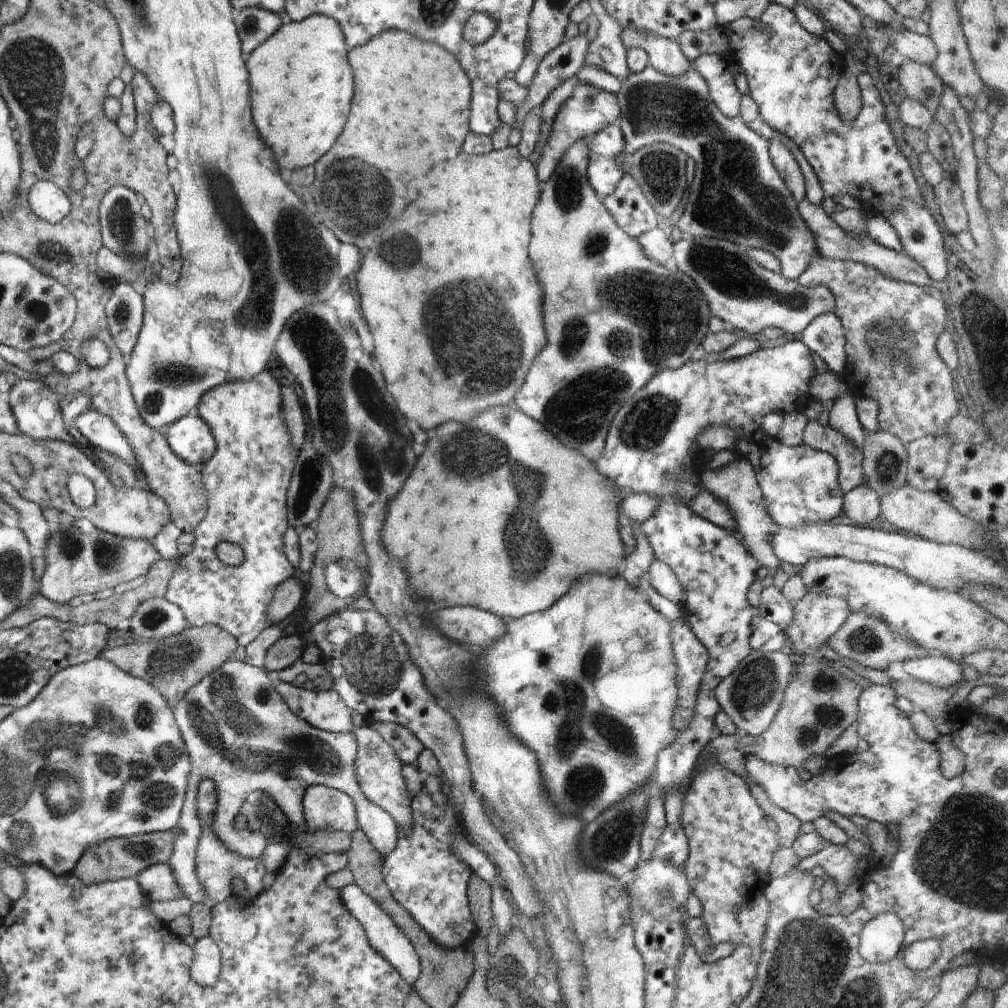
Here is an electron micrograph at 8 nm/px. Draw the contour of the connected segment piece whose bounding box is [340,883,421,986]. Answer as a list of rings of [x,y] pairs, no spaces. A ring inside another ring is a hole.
[[[356,883],[346,885],[341,891],[341,901],[350,911],[350,914],[362,925],[368,944],[379,952],[410,985],[415,984],[421,973],[421,962],[412,946],[412,943],[404,936],[404,933],[396,926],[396,923],[382,910]]]

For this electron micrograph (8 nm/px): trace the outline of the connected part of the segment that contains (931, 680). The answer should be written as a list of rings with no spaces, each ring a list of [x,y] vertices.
[[[928,654],[922,658],[912,658],[903,662],[902,670],[906,677],[932,686],[948,688],[962,683],[962,668],[957,660],[945,655]]]

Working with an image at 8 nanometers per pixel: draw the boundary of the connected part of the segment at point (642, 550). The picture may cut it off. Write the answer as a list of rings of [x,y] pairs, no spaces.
[[[632,520],[631,523],[635,536],[635,549],[626,555],[626,569],[622,576],[626,582],[638,588],[639,578],[649,572],[655,556],[647,536],[642,532],[641,523]]]

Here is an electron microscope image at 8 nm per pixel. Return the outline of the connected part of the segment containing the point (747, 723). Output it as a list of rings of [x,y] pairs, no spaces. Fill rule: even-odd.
[[[752,651],[742,659],[738,668],[730,676],[724,678],[716,686],[714,692],[721,710],[734,722],[738,732],[755,737],[762,734],[772,724],[775,714],[782,704],[794,660],[787,651]]]

